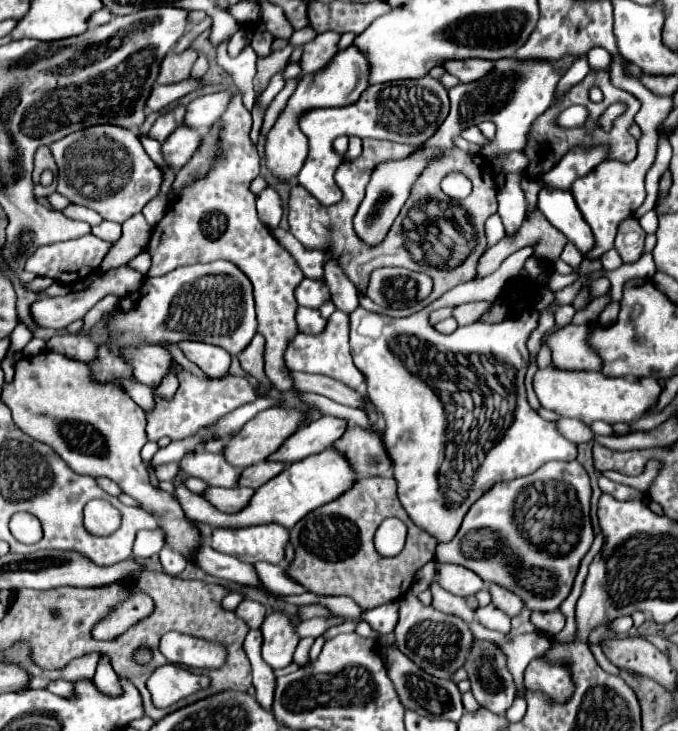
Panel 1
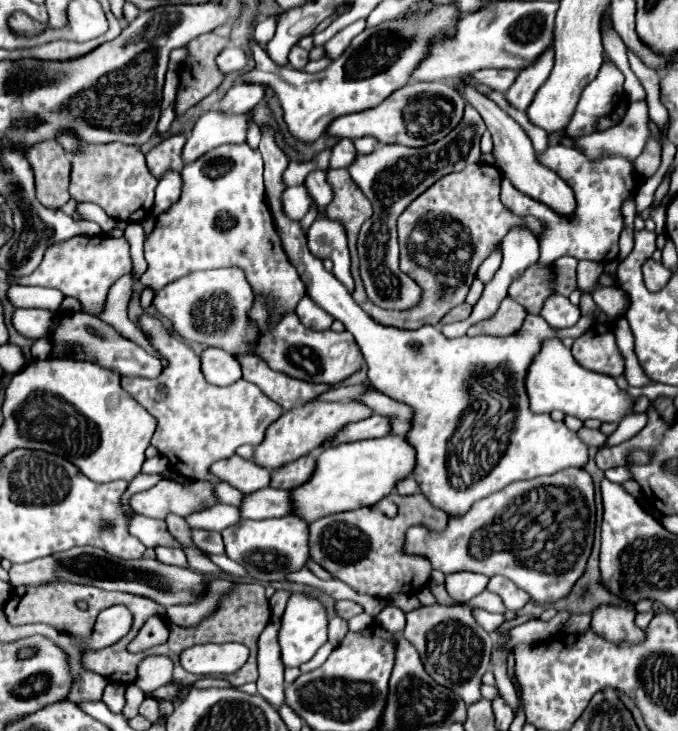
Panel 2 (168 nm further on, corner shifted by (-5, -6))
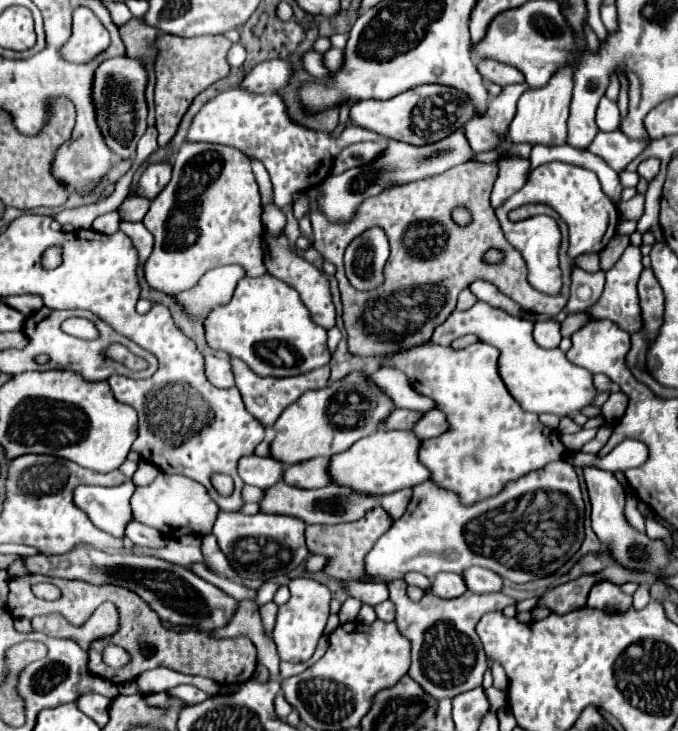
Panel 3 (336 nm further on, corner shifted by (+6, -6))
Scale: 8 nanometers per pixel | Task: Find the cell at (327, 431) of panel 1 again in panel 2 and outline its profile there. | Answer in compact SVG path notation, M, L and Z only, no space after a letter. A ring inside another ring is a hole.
M372 415L370 419L364 419L364 421L344 427L344 431L338 433L338 441L346 443L346 441L384 437L390 433L390 429L392 429L392 425L388 423L388 419L384 415Z

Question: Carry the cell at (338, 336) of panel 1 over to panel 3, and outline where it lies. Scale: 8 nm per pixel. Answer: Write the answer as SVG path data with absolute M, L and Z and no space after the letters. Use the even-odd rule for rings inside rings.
M263 275L261 279L243 277L237 283L233 299L225 307L215 307L213 313L209 313L209 319L205 319L205 335L213 351L243 359L261 377L291 377L309 373L313 369L331 363L331 351L327 347L327 331L319 325L313 325L309 311L299 299L299 293L281 279L275 279L273 275Z

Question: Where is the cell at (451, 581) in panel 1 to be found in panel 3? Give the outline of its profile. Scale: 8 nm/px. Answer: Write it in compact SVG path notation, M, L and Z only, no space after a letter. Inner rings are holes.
M439 573L433 579L431 591L443 599L453 599L453 597L463 595L467 591L467 585L465 585L465 579L457 573Z

